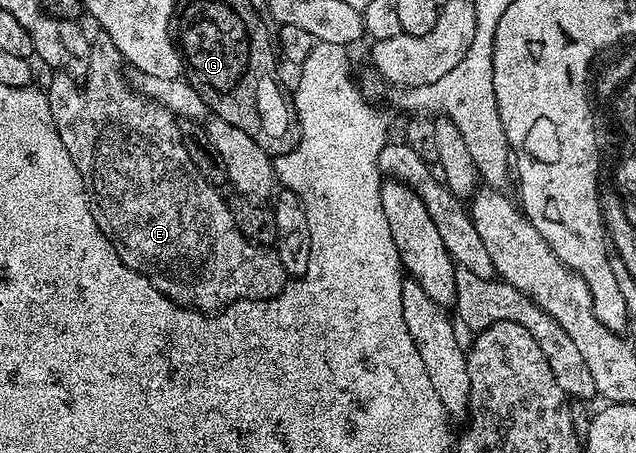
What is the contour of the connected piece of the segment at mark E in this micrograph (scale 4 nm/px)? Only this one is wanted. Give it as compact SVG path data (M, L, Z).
M98 35L98 38L93 38L90 66L81 84L75 78L65 75L54 75L51 78L50 86L45 86L44 92L48 99L48 107L52 111L52 123L56 123L56 131L60 131L60 143L64 143L68 155L72 155L72 163L76 163L76 171L80 171L80 179L84 179L86 196L90 199L90 210L94 216L94 222L100 227L100 231L104 231L106 238L117 249L118 258L121 259L125 268L144 275L152 283L152 287L156 287L156 291L160 291L169 301L185 305L187 309L196 309L199 313L216 313L234 301L267 301L280 295L280 291L288 284L288 274L280 263L278 254L274 252L273 248L257 245L244 239L244 235L240 235L234 217L230 213L227 198L225 196L222 198L218 194L221 192L215 186L208 184L204 175L200 175L200 171L196 171L196 163L192 163L192 159L188 159L188 151L184 151L182 142L182 131L174 114L160 103L143 97L141 93L134 92L127 74L124 72L124 62L120 51L116 47L116 43L112 43L110 37Z

